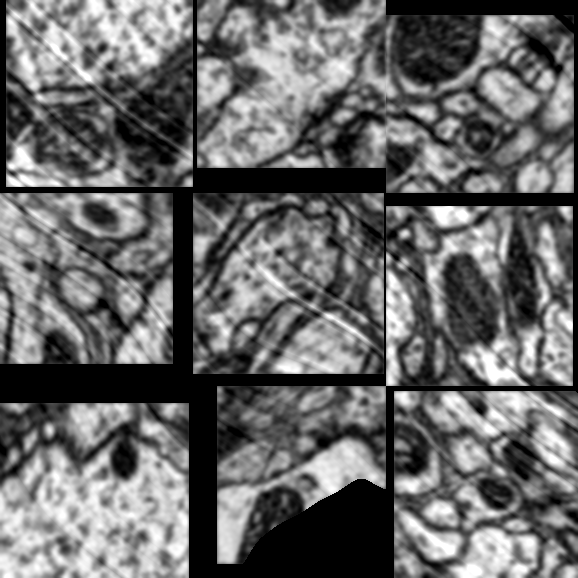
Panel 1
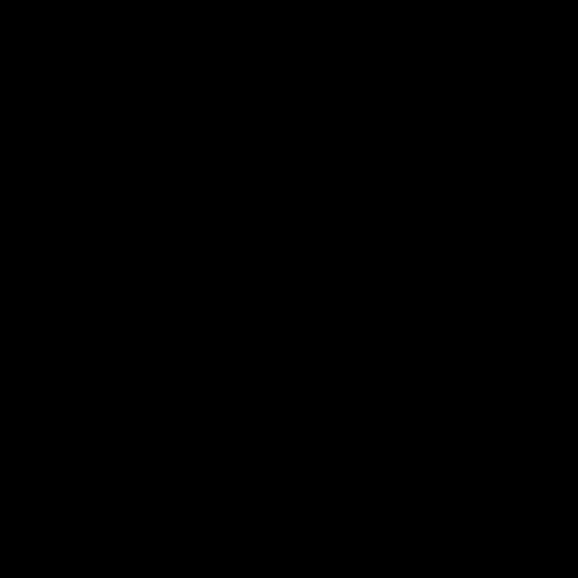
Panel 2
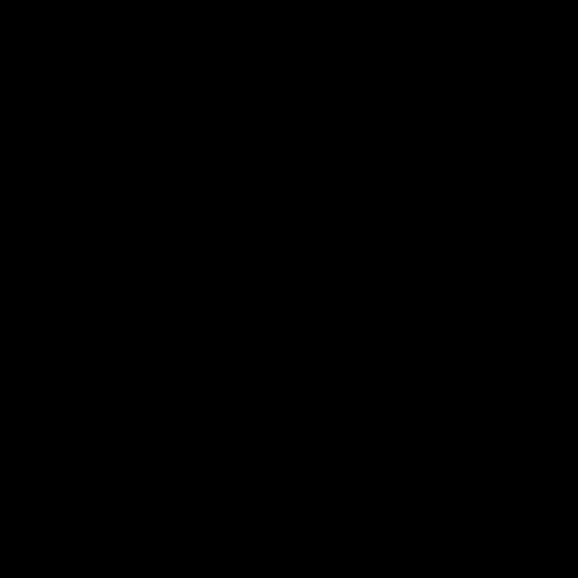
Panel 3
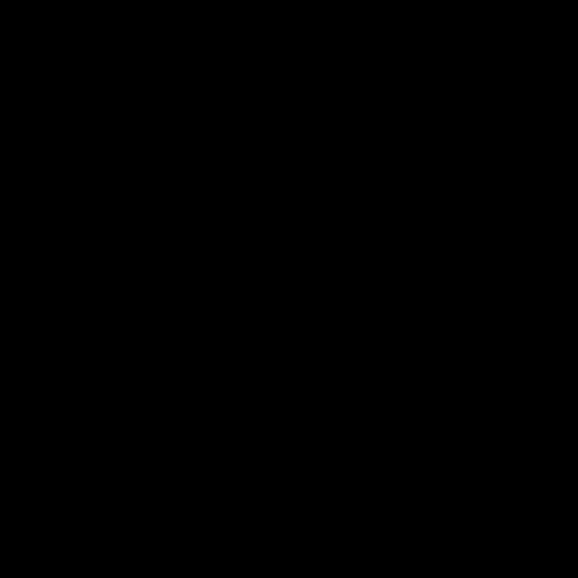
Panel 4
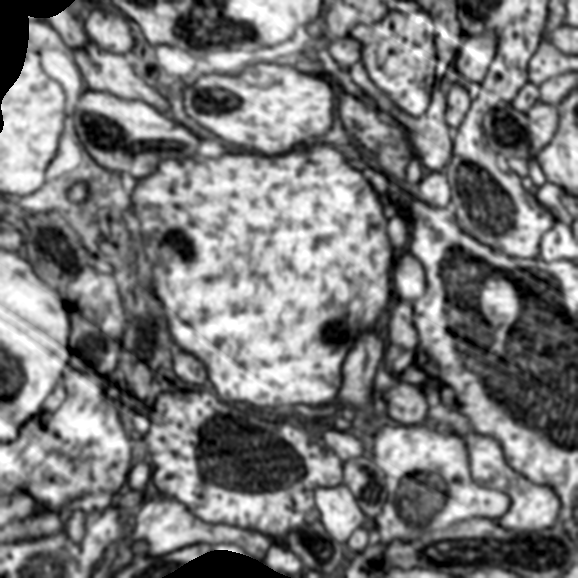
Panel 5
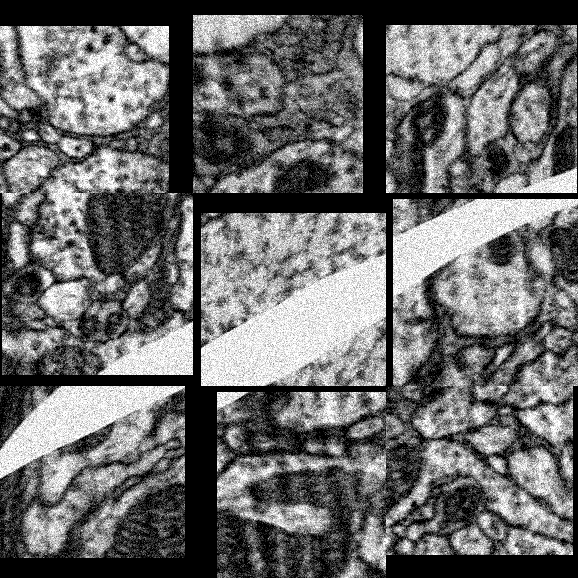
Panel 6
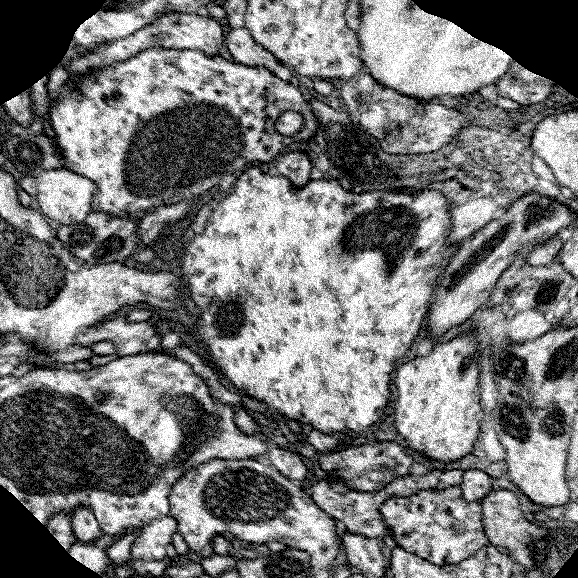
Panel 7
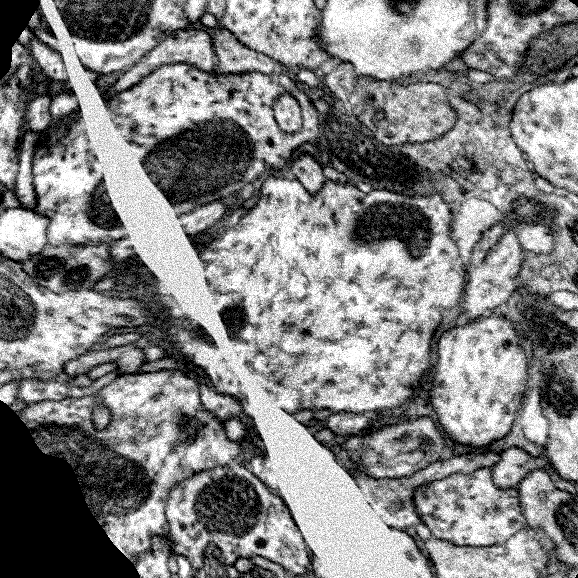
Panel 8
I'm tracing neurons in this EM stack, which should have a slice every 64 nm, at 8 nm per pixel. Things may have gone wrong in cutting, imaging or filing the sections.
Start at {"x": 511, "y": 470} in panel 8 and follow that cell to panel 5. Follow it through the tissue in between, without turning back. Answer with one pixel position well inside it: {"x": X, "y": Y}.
{"x": 346, "y": 51}

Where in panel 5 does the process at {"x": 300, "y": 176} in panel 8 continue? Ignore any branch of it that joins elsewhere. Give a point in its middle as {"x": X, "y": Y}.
{"x": 189, "y": 368}

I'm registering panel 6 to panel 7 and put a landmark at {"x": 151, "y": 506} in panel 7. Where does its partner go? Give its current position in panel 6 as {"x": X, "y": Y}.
{"x": 356, "y": 574}

